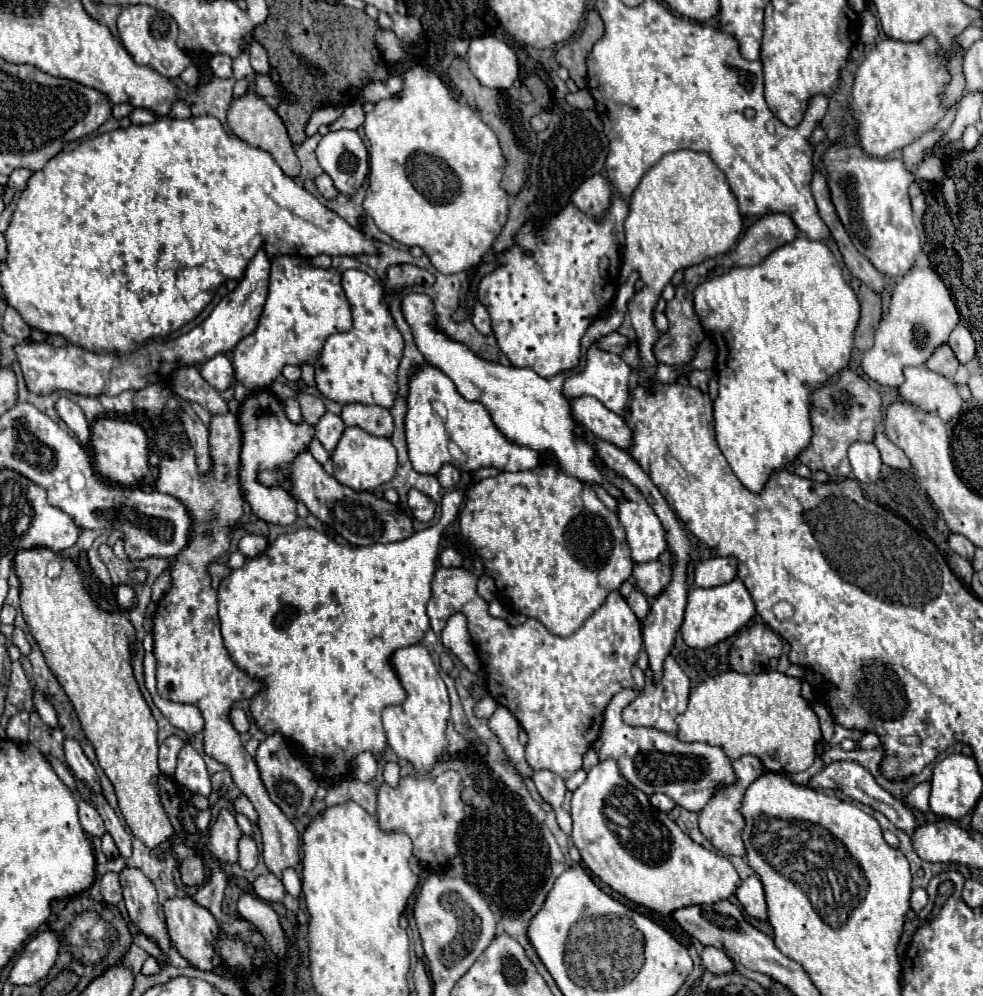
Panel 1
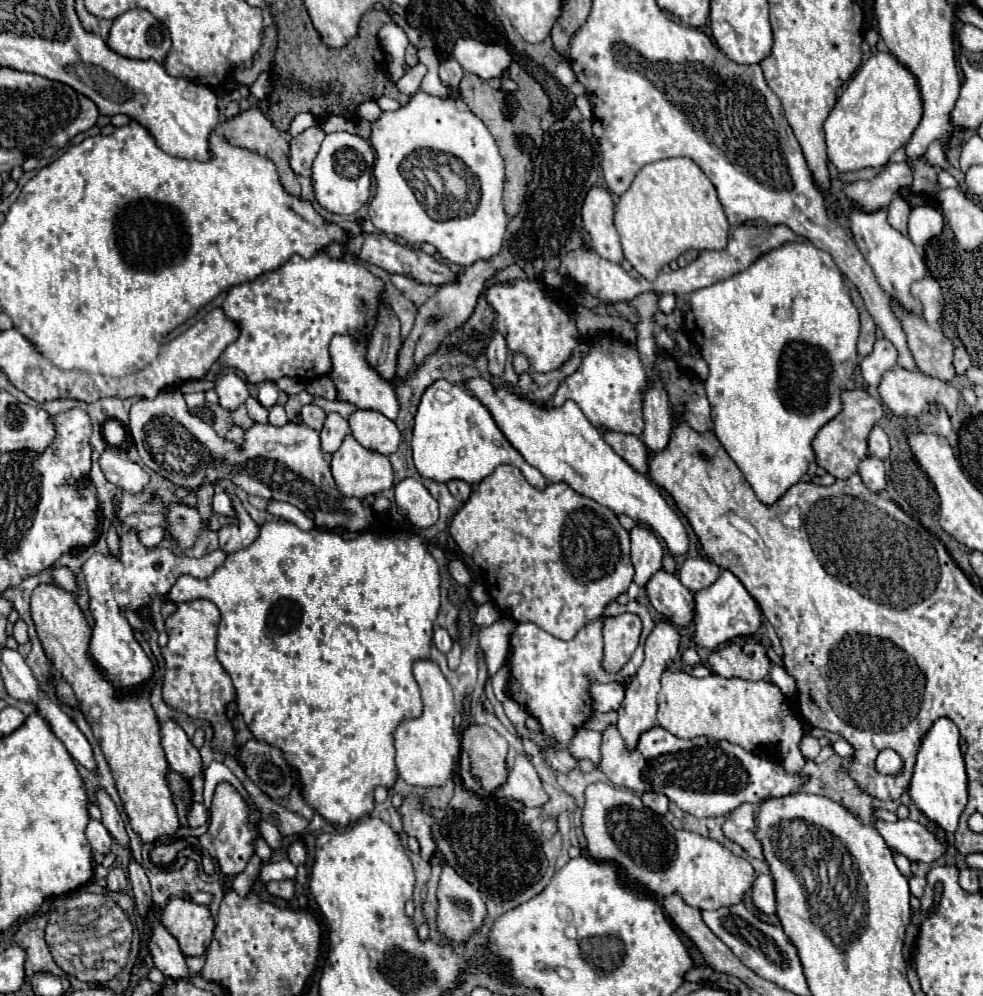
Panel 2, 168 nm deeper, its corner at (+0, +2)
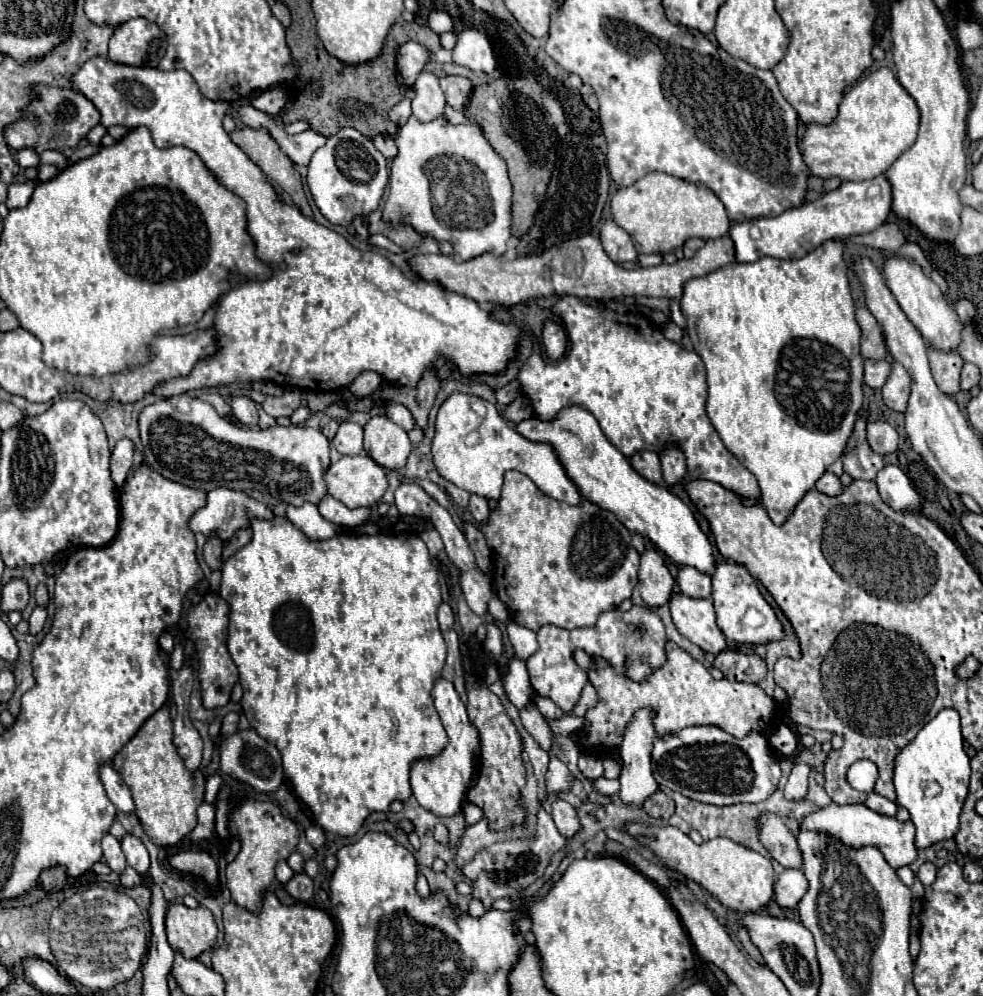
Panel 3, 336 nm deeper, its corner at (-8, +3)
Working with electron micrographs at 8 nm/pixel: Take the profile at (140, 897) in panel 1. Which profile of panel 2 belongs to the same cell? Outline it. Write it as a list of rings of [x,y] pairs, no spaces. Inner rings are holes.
[[[153,912],[149,914],[149,920],[153,922],[149,948],[155,968],[159,968],[167,978],[173,980],[189,978],[189,968],[185,964],[185,956],[179,950],[179,942],[165,930],[165,926],[155,918]]]

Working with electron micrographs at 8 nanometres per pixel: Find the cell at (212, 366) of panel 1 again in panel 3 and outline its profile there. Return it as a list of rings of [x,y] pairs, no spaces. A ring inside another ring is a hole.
[[[233,397],[231,399],[231,409],[233,409],[233,415],[243,425],[257,425],[257,409],[255,409],[253,399],[249,399],[249,397]]]

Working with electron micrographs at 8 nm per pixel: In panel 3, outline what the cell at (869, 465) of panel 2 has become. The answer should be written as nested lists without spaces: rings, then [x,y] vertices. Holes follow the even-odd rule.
[[[885,465],[877,473],[877,489],[881,499],[895,511],[913,511],[921,505],[921,497],[915,491],[909,477],[895,465]]]

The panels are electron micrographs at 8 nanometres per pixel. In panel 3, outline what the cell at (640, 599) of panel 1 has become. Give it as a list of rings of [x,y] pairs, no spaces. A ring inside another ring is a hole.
[[[647,545],[647,549],[641,553],[639,589],[645,605],[651,609],[667,603],[671,591],[675,589],[675,579],[671,577],[663,555],[653,545]]]

